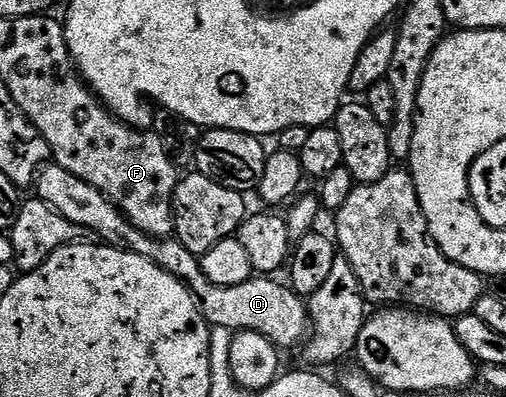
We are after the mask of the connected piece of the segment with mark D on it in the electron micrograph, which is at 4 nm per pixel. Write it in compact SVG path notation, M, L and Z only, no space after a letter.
M50 162L37 172L35 195L51 209L55 209L55 213L67 217L67 221L75 221L75 225L91 229L91 233L95 233L98 240L108 246L133 251L171 273L193 292L210 328L222 327L234 333L254 331L267 337L267 341L279 349L306 342L311 331L309 308L306 300L284 282L276 283L278 280L273 277L254 277L243 281L243 285L215 285L203 273L200 258L192 255L177 238L144 235L105 194L87 185L87 181L75 177L75 173L67 173L67 169L58 163Z

